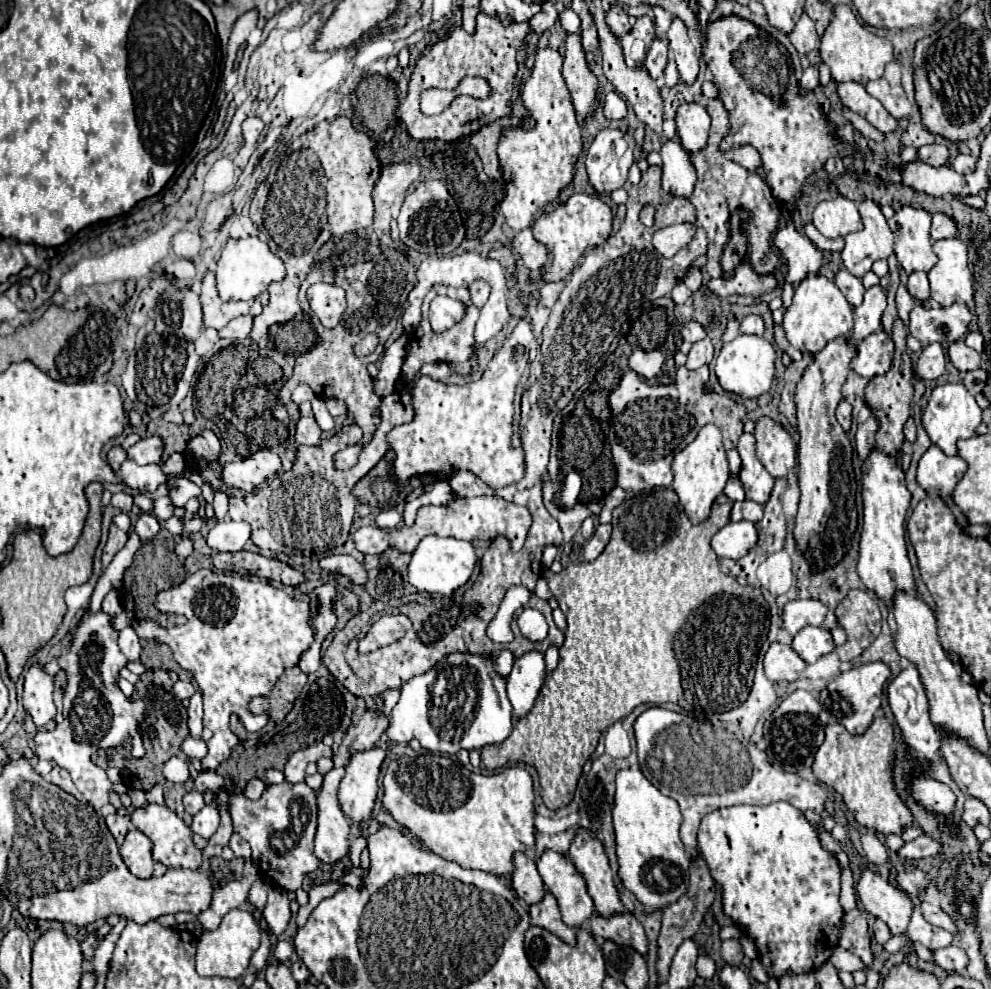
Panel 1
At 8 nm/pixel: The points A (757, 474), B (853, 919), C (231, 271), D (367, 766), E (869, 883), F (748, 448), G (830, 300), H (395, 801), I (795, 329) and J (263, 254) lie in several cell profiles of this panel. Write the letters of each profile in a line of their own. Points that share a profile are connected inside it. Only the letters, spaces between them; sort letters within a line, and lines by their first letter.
A F
B
C J
D
E
G I
H

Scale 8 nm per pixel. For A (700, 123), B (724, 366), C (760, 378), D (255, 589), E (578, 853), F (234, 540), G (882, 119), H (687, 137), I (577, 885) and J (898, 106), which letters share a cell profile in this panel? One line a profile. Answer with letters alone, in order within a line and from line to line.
A H
B C
D
E
F
G
I
J

